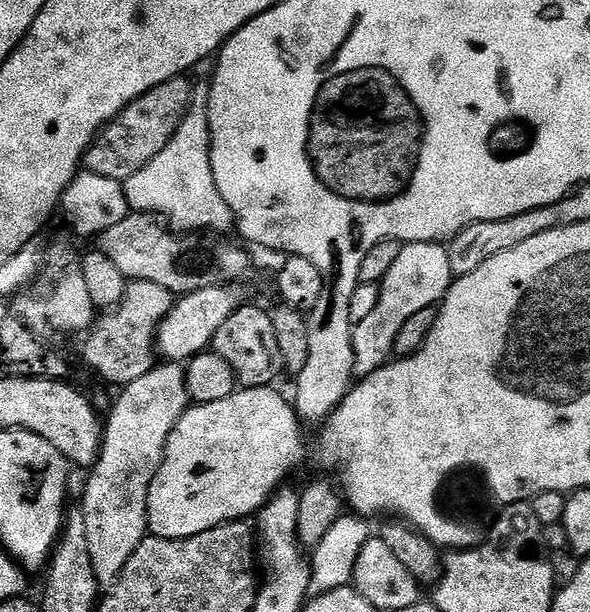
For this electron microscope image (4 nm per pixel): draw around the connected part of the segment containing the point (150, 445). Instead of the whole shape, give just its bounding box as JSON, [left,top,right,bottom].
[80,363,191,587]

